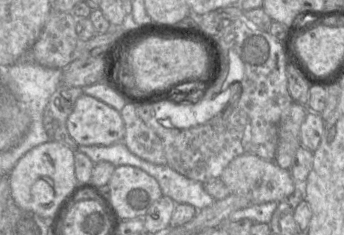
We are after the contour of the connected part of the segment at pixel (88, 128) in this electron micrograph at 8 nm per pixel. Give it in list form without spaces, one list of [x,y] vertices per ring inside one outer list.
[[[84,93],[77,98],[66,127],[80,146],[112,145],[121,142],[125,134],[120,112]]]

